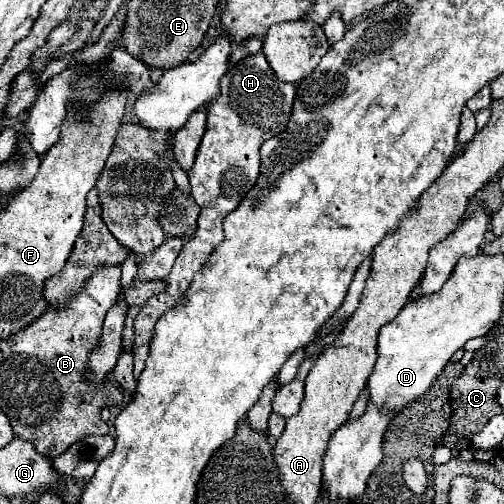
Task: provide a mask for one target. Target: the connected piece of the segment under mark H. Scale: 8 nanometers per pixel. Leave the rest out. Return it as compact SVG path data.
M253 54L239 64L233 64L229 72L221 78L221 96L215 98L207 106L207 130L197 150L195 164L189 172L191 196L201 208L197 218L195 234L185 242L181 254L177 256L173 270L167 278L167 288L161 294L149 298L149 302L141 308L141 314L135 318L135 340L133 340L133 356L135 356L135 378L139 378L145 368L145 360L149 354L149 340L153 336L153 326L159 316L173 308L177 300L189 288L195 272L205 264L213 248L225 238L223 236L223 216L235 210L241 198L253 188L259 174L259 146L273 136L277 130L283 132L295 98L295 86L281 82L275 78L265 54Z

